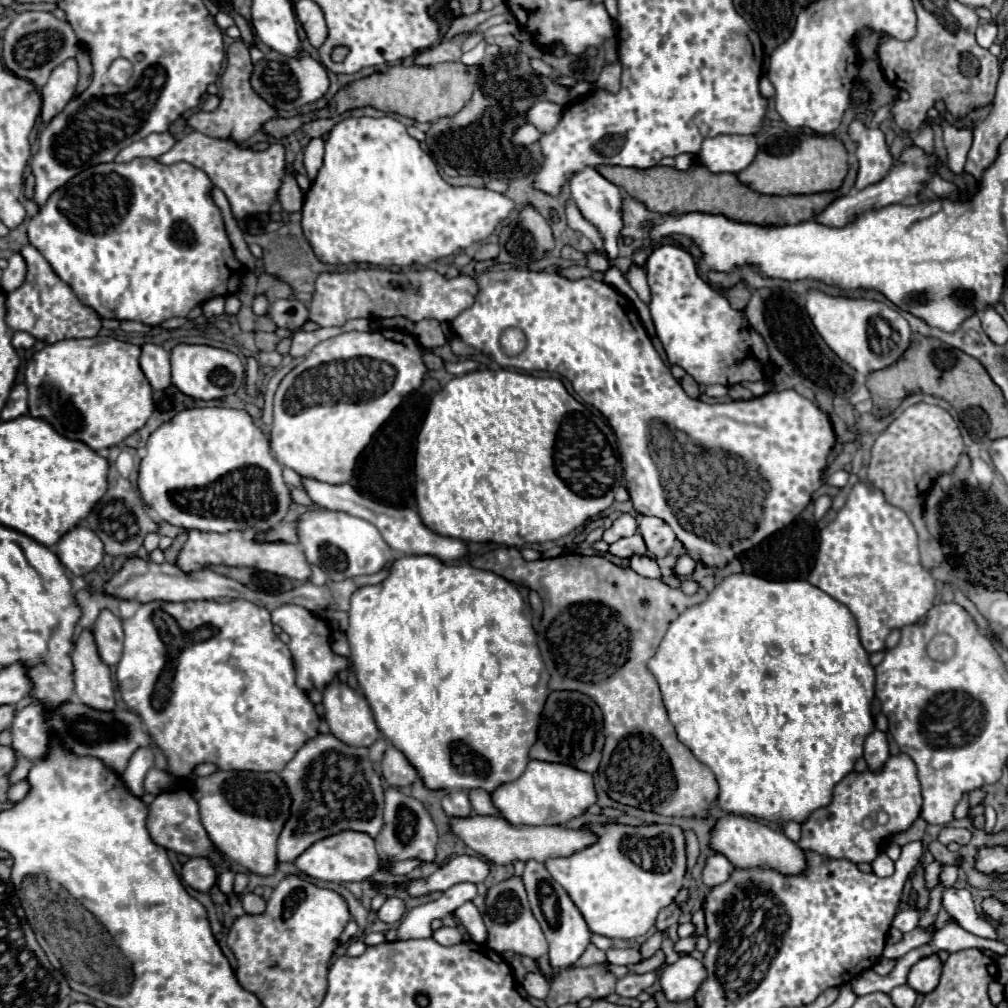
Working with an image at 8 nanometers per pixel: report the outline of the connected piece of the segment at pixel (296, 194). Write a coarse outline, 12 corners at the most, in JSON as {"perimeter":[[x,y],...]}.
{"perimeter":[[286,175],[280,189],[282,211],[302,209],[302,191],[294,175]]}

